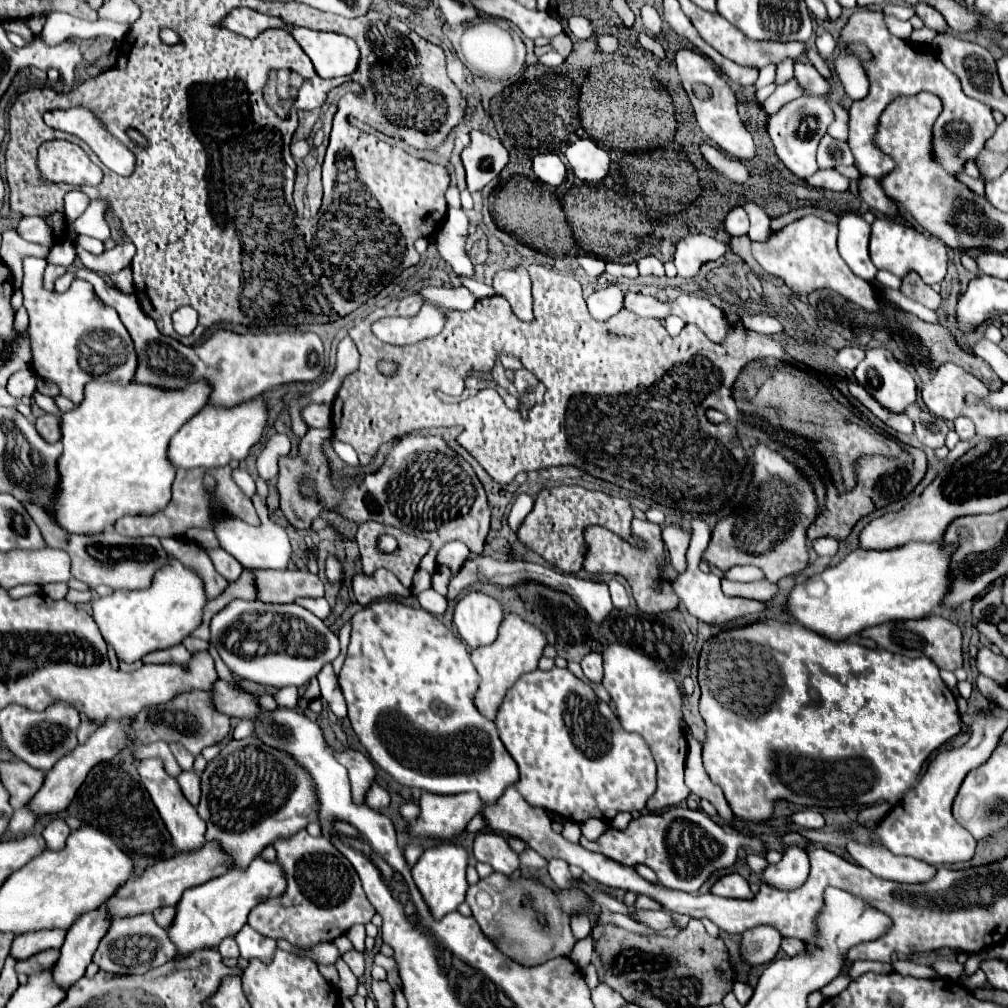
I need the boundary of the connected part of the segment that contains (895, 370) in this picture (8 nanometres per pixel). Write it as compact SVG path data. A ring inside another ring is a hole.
M884 348L866 350L866 358L856 366L854 378L888 410L904 412L916 402L916 382L912 374Z

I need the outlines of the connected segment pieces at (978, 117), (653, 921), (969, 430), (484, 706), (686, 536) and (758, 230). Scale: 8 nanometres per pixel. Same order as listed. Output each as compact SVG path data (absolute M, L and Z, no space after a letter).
M868 8L854 12L838 34L840 54L856 56L848 48L852 42L854 44L862 42L872 54L870 62L860 60L860 64L862 64L868 80L870 80L868 94L860 100L854 100L850 106L850 138L848 138L848 144L850 144L850 150L854 154L854 160L856 160L854 164L856 164L860 174L879 180L884 174L896 167L891 158L886 158L886 154L882 154L878 148L874 148L872 138L876 134L876 124L878 124L882 110L898 94L918 94L920 90L928 90L942 100L944 110L938 116L936 126L934 126L934 150L936 150L938 158L942 158L942 166L946 166L946 170L952 174L958 174L968 158L976 158L980 154L980 150L984 148L984 142L990 136L994 136L996 122L992 118L992 110L986 104L982 104L974 98L968 98L964 94L960 80L956 78L954 72L950 72L940 62L940 58L932 46L918 48L918 46L890 34L882 12L868 10Z
M628 906L628 908L636 914L636 918L638 918L638 922L640 922L640 924L644 924L644 926L648 926L648 928L656 930L656 932L662 932L662 930L666 930L666 928L676 926L676 922L674 922L672 914L670 914L670 912L666 912L666 910L658 910L658 912L650 912L650 914L646 914L646 912L634 910L632 906Z
M960 416L960 418L954 420L954 430L958 432L960 440L968 440L968 438L972 438L976 434L974 422L970 418L966 418L966 416Z
M508 614L500 626L500 634L498 634L496 642L472 650L472 664L476 666L476 670L482 678L480 686L474 694L474 704L484 718L494 720L496 710L498 710L502 698L506 696L506 692L512 688L512 684L522 674L528 674L538 668L538 660L542 656L544 646L546 646L546 638L542 636L542 632L538 628L534 628L532 624L528 624L526 620L522 620L516 614Z
M666 526L662 530L662 538L670 552L672 568L678 574L682 574L686 570L686 550L688 550L688 542L690 542L690 530L680 528L680 526Z
M746 202L744 210L746 210L748 218L750 218L748 236L752 240L760 240L760 242L766 240L768 232L770 232L770 216L766 214L766 210L760 204L756 204L756 202Z

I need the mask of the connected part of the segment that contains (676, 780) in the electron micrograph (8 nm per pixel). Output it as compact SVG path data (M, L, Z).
M620 641L608 644L604 650L604 688L616 704L620 724L626 732L640 734L658 766L658 790L650 796L646 808L650 812L676 806L686 800L690 790L684 784L684 760L688 752L686 736L682 732L682 696L668 672L659 668L650 655Z

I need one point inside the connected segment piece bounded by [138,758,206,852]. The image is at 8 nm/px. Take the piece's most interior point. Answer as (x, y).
(186, 828)

